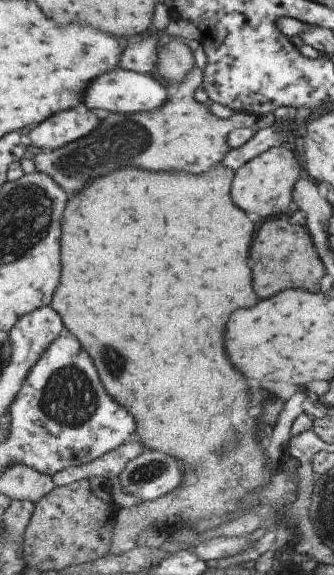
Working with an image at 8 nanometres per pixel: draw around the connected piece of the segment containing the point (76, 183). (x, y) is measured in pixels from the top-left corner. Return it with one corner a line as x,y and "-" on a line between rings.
194,67
190,71
190,75
178,83
178,89
170,92
169,100
166,105
162,105
156,111
148,111
135,114
110,113
104,118
104,121
95,129
74,141
68,143
66,147
53,149
49,151
32,151
30,160
34,161
36,170
50,175
58,185
62,185
62,189
66,189
72,196
78,191
82,191
90,181
94,181
102,175
110,175
122,167
144,167
148,171
184,171
184,173
192,173
199,175
208,173
210,169
216,169
220,166
226,155
232,151
232,147
228,145
228,137
235,129
244,128
248,123
252,123
255,127
257,116
246,112
234,112
229,119
220,119
209,111
209,101
199,103
194,99
194,93
198,86
204,81
204,71
200,67

